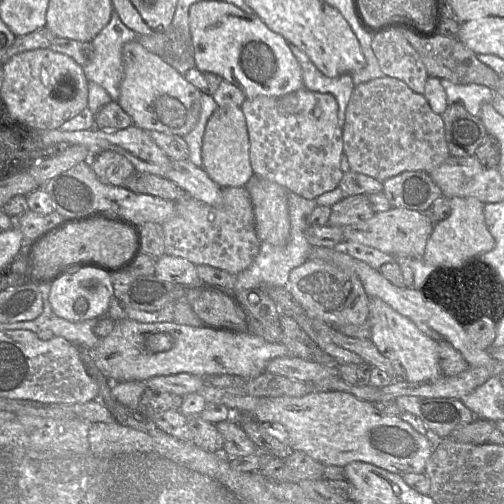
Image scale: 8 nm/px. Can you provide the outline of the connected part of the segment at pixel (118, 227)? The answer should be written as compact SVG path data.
M94 217L67 225L41 241L34 250L33 268L42 268L46 274L71 262L93 259L107 265L120 265L127 260L138 247L136 229L118 219Z

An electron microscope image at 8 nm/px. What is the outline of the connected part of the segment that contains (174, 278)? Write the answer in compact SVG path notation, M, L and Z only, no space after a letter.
M166 255L156 259L155 274L176 285L198 285L199 279L196 265L192 262L177 256Z

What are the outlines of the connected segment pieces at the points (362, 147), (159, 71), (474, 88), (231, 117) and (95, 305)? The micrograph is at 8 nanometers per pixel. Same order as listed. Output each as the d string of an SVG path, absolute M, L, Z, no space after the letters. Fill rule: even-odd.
M388 76L354 87L346 109L342 138L350 170L382 182L404 171L430 173L451 157L442 116L432 111L423 94Z
M137 39L124 44L122 57L124 75L117 103L132 118L133 125L145 131L180 137L191 132L200 117L202 93L162 58L147 51Z
M440 79L447 95L448 105L461 103L473 116L480 118L481 107L491 103L495 91L479 84L458 85L447 79Z
M238 106L218 107L210 116L202 142L203 169L220 187L245 187L254 175L244 114Z
M78 267L51 283L49 302L53 312L68 321L78 322L107 313L113 296L112 274L94 267Z

